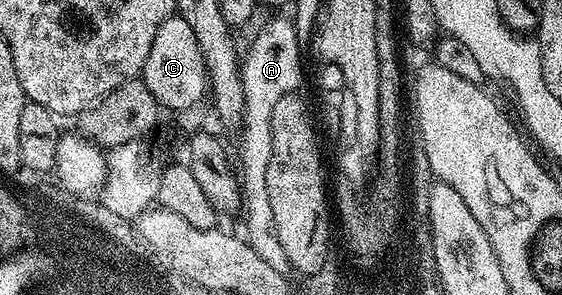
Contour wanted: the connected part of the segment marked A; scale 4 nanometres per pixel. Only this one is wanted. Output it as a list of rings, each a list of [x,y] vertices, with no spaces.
[[[273,19],[261,27],[253,39],[249,52],[244,52],[240,64],[243,81],[245,113],[245,148],[241,151],[239,181],[243,194],[245,231],[247,242],[275,273],[288,276],[291,268],[288,257],[279,245],[279,233],[275,233],[275,213],[271,213],[271,197],[267,197],[267,165],[271,165],[271,113],[281,98],[300,92],[301,88],[301,39],[297,27],[289,19]]]

